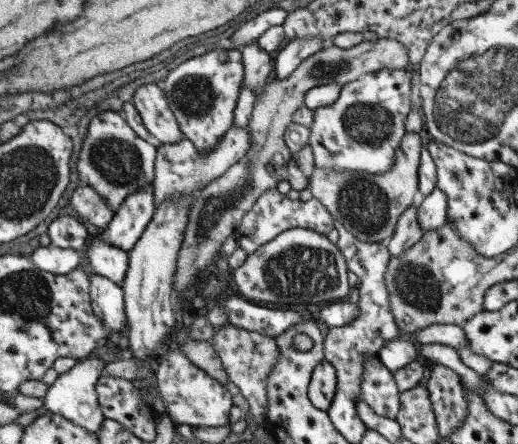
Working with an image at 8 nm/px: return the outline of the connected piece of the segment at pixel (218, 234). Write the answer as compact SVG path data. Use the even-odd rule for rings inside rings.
M394 39L363 40L350 49L339 49L327 45L322 51L306 57L284 80L268 82L264 93L255 100L247 126L250 146L243 158L222 172L194 195L194 201L187 215L182 241L177 251L173 277L172 303L181 304L180 292L188 285L200 280L206 266L215 260L222 242L233 233L242 216L252 207L255 199L266 190L275 189L279 181L287 181L288 163L294 159L283 140L283 133L292 122L292 113L304 103L304 95L312 88L328 84L340 84L359 79L360 75L380 69L410 68L406 49Z

